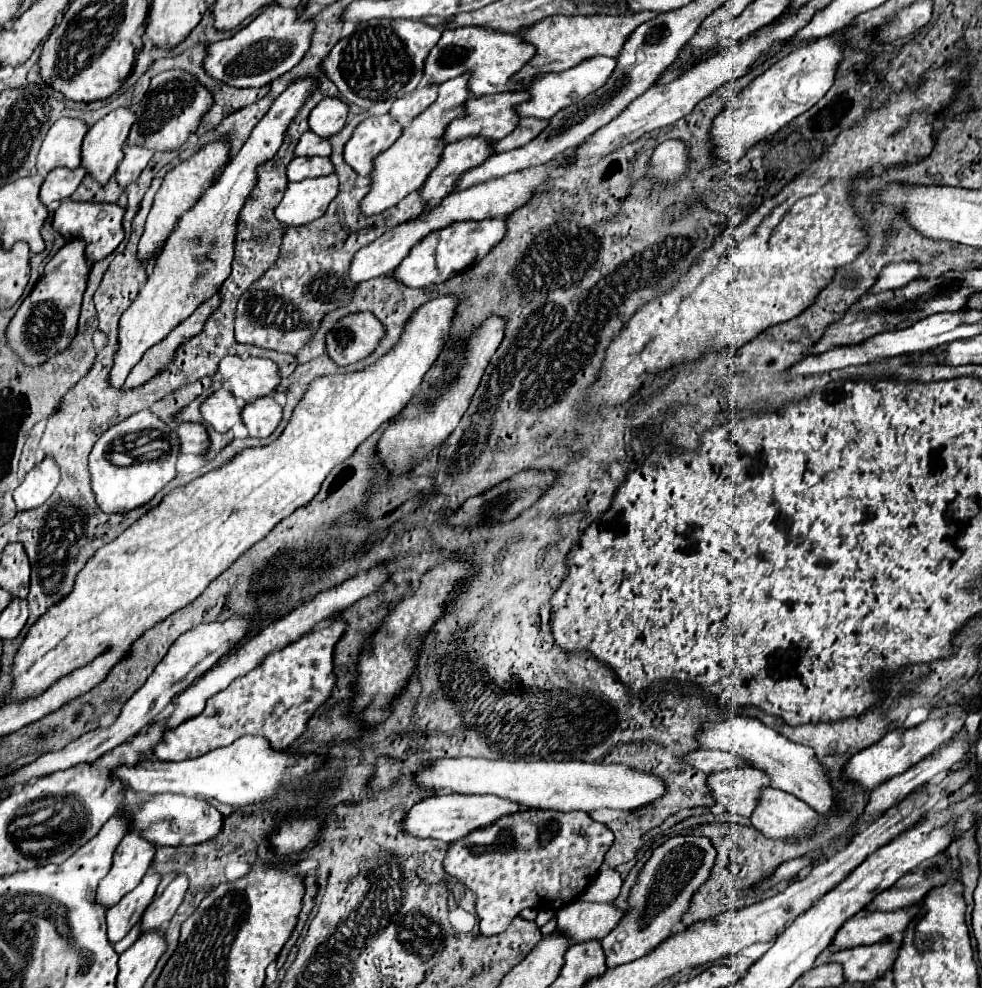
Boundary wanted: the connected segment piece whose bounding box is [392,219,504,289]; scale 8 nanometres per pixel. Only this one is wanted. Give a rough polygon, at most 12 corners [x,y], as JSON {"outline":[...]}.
{"outline":[[502,219],[452,223],[410,249],[394,279],[442,283],[504,237]]}

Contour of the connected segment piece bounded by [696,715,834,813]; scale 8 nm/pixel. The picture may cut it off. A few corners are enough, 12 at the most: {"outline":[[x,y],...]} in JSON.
{"outline":[[754,717],[704,723],[700,749],[720,749],[770,775],[818,813],[834,809],[814,751]]}

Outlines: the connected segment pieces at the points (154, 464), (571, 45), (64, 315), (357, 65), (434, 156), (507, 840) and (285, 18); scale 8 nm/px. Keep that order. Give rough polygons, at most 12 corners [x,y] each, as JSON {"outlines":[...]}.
{"outlines":[[[154,413],[88,455],[98,509],[126,513],[176,477],[178,435]],[[654,11],[542,19],[522,29],[528,81],[580,61],[616,57]],[[68,241],[6,329],[26,365],[70,345],[90,267]],[[370,19],[322,71],[368,109],[418,87],[440,29]],[[468,77],[438,99],[374,157],[362,215],[380,215],[422,187],[440,135],[462,117]],[[518,811],[450,843],[480,933],[558,911],[612,831],[582,811]],[[270,5],[202,67],[262,87],[300,63],[314,23]]]}

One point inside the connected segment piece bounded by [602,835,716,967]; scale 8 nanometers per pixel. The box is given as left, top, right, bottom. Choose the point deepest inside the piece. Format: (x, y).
(661, 896)

